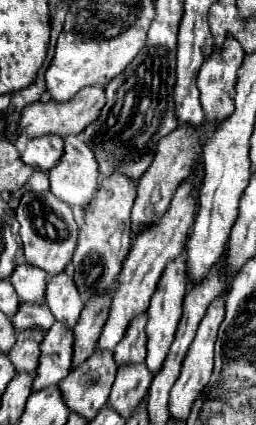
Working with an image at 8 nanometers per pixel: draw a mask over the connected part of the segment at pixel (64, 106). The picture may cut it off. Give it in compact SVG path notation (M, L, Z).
M99 84L81 88L81 92L77 92L77 96L73 96L73 100L69 100L69 102L55 102L55 100L33 102L33 104L25 106L25 110L23 110L19 132L25 132L29 138L43 136L43 134L57 134L57 136L65 138L69 134L79 134L85 130L87 124L97 120L103 106L105 106L105 88Z

